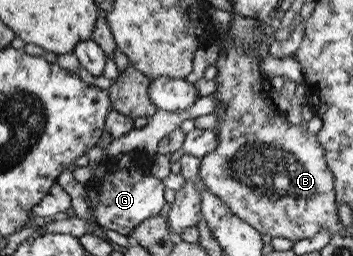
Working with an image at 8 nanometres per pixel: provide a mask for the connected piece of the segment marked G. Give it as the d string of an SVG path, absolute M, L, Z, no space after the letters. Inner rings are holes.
M138 150L110 155L104 165L103 176L94 177L87 183L83 183L85 186L83 202L93 206L89 208L88 213L97 226L127 235L137 224L152 218L152 216L164 214L167 207L163 197L164 186L161 179L153 177L150 173L152 161L152 156ZM89 192L93 192L97 196L95 203L89 201Z

